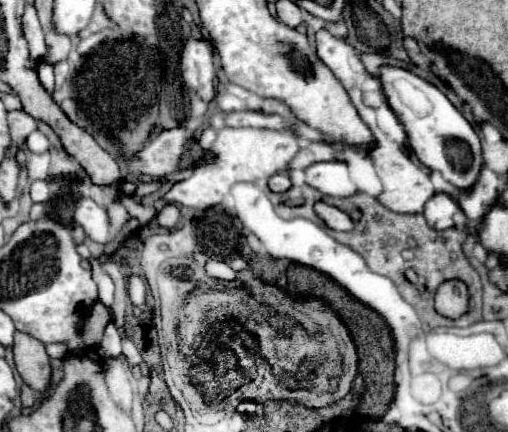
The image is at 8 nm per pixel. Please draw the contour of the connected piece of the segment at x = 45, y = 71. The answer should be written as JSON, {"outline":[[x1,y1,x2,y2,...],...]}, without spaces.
{"outline":[[39,59,39,61,37,61,37,75,39,75,41,85,47,89,49,94,52,94,55,88,53,65,47,63,47,61,43,61,43,59]]}

